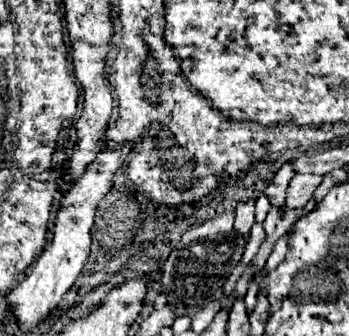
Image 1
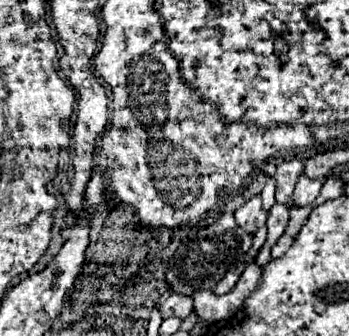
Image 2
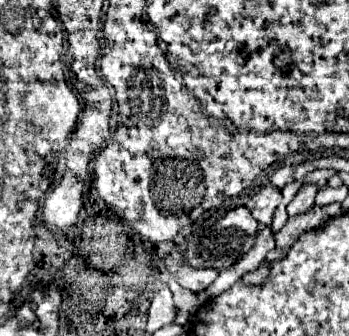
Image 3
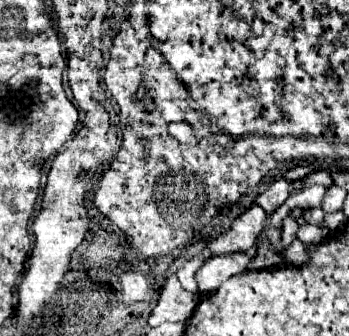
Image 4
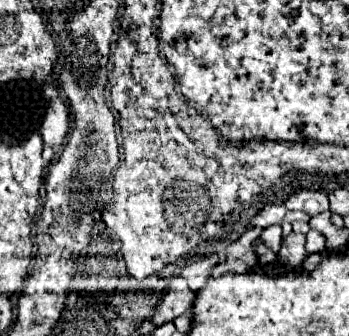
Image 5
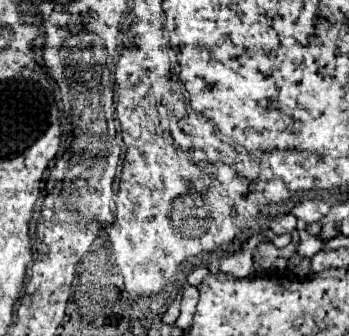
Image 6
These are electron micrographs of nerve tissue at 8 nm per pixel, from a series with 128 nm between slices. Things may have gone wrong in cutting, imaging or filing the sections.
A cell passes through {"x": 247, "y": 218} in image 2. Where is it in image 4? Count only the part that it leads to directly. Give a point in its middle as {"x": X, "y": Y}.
{"x": 281, "y": 190}

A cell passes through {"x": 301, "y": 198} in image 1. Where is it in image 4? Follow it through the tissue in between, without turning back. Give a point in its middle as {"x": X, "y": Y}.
{"x": 335, "y": 196}

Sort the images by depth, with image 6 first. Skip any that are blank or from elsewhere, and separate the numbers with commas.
6, 5, 4, 3, 2, 1

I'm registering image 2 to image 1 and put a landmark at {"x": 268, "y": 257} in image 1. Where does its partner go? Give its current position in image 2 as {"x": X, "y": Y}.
{"x": 265, "y": 262}

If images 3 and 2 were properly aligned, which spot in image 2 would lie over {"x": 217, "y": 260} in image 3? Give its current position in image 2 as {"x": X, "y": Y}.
{"x": 214, "y": 266}

